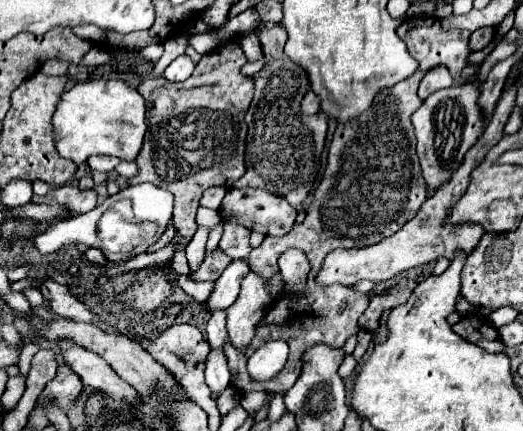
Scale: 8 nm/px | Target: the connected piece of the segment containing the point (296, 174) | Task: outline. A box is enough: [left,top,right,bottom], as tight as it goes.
[235,22,327,208]

